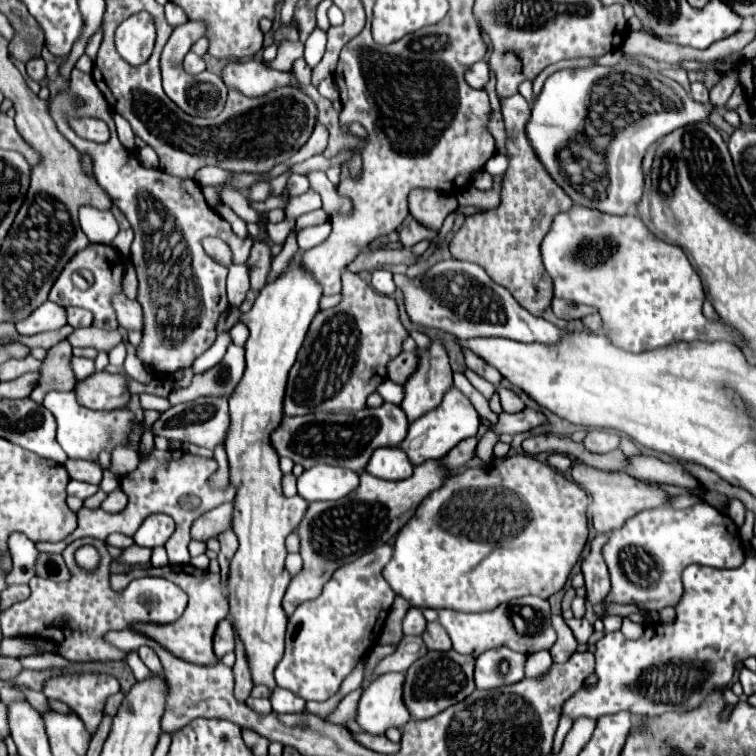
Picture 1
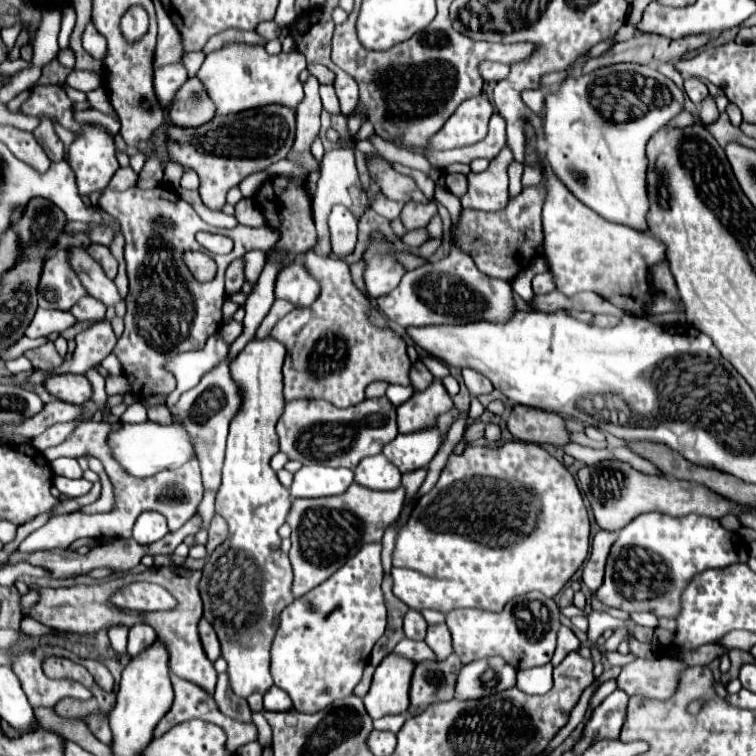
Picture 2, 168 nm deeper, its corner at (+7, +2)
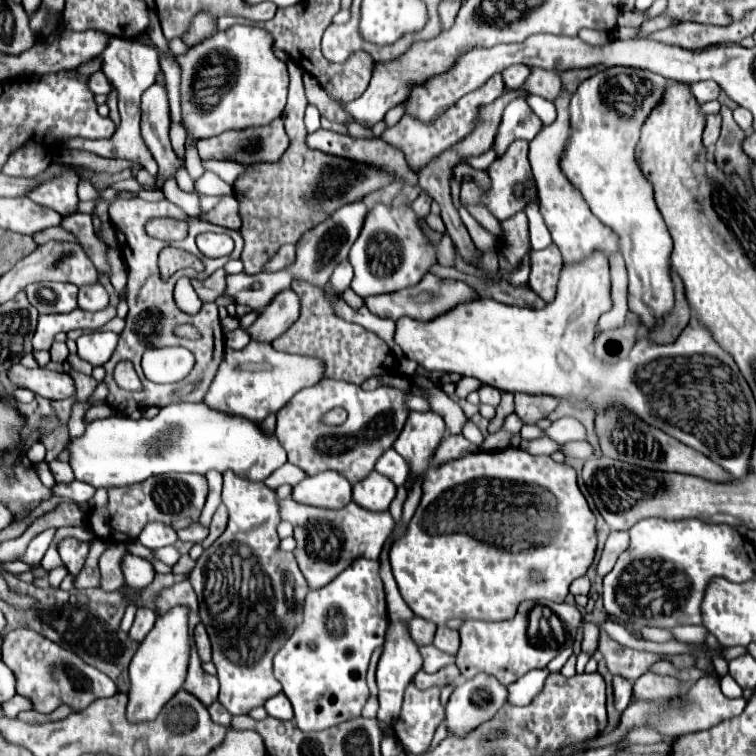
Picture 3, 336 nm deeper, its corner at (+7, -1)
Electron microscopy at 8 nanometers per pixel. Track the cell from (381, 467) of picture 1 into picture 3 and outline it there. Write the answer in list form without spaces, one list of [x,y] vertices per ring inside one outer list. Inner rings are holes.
[[[371,471],[365,479],[353,485],[353,501],[369,511],[387,511],[395,493],[397,487],[393,481],[377,471]]]

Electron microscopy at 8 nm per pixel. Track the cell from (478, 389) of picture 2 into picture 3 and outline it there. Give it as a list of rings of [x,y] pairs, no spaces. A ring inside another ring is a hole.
[[[481,385],[481,387],[477,389],[477,393],[479,393],[481,403],[493,405],[493,407],[499,405],[499,399],[501,399],[501,391],[499,391],[499,389],[493,389],[493,387],[489,387],[489,385]]]

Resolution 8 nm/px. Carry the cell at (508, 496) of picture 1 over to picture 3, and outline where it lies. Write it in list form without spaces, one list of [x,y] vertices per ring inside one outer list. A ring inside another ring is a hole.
[[[507,447],[501,453],[469,453],[467,457],[461,457],[457,461],[447,461],[439,467],[429,467],[425,471],[425,481],[423,481],[423,497],[421,503],[409,523],[407,533],[397,539],[389,551],[389,561],[393,567],[393,575],[397,581],[397,587],[401,591],[401,597],[405,599],[405,603],[411,607],[411,611],[427,621],[433,621],[435,625],[445,625],[445,621],[449,619],[481,619],[481,621],[505,621],[511,619],[517,611],[517,605],[525,599],[549,599],[555,603],[563,603],[567,593],[569,593],[569,585],[571,581],[575,581],[577,577],[583,577],[585,571],[589,569],[589,565],[593,563],[595,557],[595,547],[597,547],[597,537],[595,537],[595,515],[591,513],[583,493],[577,487],[577,473],[573,467],[565,465],[565,463],[555,463],[551,457],[545,455],[529,455],[523,449],[515,449],[515,447]],[[543,487],[543,489],[537,489]],[[549,493],[553,493],[553,497],[549,497]],[[463,497],[463,503],[461,503]],[[555,499],[555,505],[551,503]],[[533,575],[539,575],[541,579],[535,581]]]

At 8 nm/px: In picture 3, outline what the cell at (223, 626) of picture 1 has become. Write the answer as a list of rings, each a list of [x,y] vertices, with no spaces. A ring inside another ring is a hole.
[[[197,623],[195,627],[195,645],[197,645],[201,661],[211,661],[211,643],[209,643],[209,635],[203,623]]]

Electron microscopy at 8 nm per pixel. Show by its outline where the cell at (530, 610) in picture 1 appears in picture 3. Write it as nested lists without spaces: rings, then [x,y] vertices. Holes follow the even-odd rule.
[[[523,601],[517,615],[507,621],[463,621],[459,627],[461,647],[455,655],[455,665],[463,679],[471,679],[477,673],[489,673],[497,677],[503,685],[511,685],[531,669],[543,669],[557,657],[561,647],[573,643],[581,623],[581,613],[569,603],[551,601]]]

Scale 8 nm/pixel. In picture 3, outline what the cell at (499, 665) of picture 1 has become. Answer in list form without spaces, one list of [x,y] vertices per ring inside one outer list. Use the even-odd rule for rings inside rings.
[[[479,673],[473,679],[459,683],[445,707],[449,733],[467,735],[469,729],[475,729],[481,721],[493,717],[507,701],[507,695],[507,687],[487,673]]]

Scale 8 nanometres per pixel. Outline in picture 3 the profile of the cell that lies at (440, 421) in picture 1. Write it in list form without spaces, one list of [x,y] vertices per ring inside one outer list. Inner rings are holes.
[[[387,449],[379,457],[379,461],[375,465],[375,471],[379,471],[385,477],[389,477],[397,487],[401,487],[409,479],[411,467],[409,467],[409,461],[405,457],[401,457],[395,449]]]

